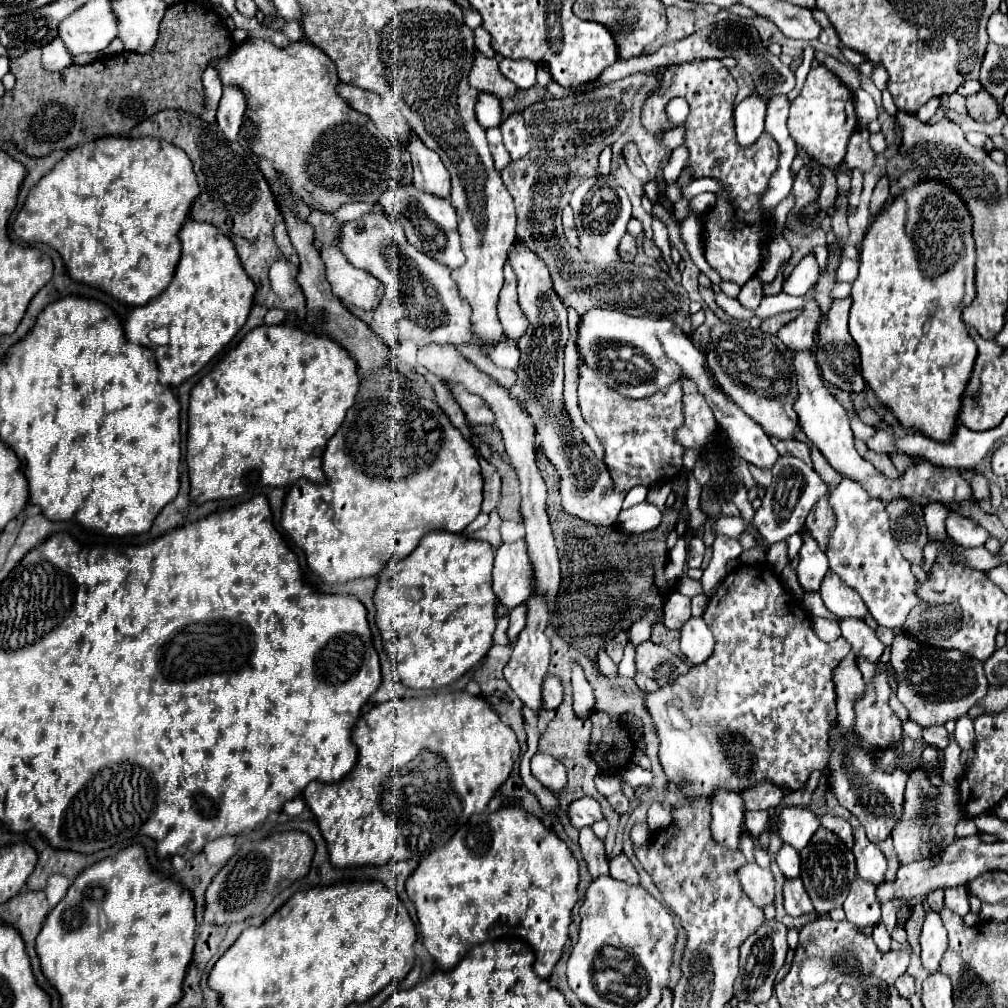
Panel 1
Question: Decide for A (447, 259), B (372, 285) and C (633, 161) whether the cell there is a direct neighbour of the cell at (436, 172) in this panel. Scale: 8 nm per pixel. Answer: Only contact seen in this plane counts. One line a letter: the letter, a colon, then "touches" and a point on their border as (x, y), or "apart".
A: touches (429, 192)
B: apart
C: apart

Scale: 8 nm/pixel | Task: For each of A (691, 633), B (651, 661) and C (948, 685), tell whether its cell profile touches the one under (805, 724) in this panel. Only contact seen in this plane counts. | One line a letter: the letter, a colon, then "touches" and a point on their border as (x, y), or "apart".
A: touches (714, 642)
B: touches (677, 678)
C: apart

